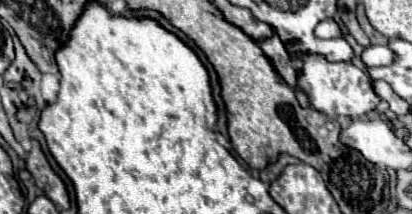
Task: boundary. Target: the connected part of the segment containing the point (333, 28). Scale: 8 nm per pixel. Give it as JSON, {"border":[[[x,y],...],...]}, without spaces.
{"border":[[[328,19],[328,21],[322,21],[316,27],[316,37],[330,39],[330,37],[342,37],[342,33],[340,33],[340,27],[336,25],[336,21],[334,19]]]}

